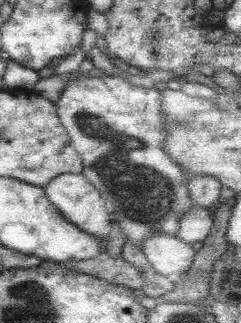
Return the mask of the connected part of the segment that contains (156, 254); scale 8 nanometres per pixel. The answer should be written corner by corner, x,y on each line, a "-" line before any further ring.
151,234
142,243
142,252
150,261
154,272
180,283
182,276
190,268
196,251
192,244
184,242
176,235

